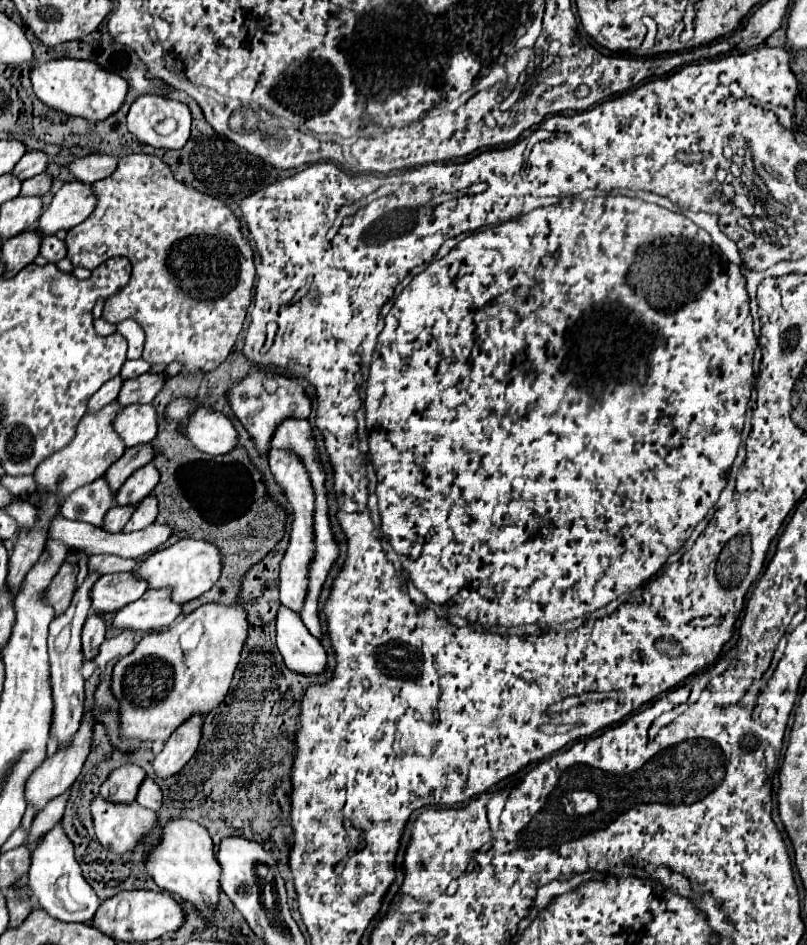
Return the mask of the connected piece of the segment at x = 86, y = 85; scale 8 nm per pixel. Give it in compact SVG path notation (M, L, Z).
M58 58L36 64L30 68L30 80L34 86L34 94L50 108L62 110L68 116L80 116L94 122L112 116L122 106L128 92L126 80L122 80L118 74L104 70L96 62L74 58Z

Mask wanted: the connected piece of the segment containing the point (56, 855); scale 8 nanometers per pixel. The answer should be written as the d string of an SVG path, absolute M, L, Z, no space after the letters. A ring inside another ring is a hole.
M62 824L54 826L46 838L34 848L32 852L32 866L28 872L28 886L32 890L34 900L54 918L62 922L82 922L92 924L92 918L100 906L100 900L96 898L96 892L92 886L82 878L80 866L74 858L74 846L68 842Z

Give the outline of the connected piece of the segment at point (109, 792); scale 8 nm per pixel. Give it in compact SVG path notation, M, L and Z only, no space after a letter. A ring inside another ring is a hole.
M124 764L110 772L110 776L100 786L100 794L114 798L114 802L132 802L136 800L136 792L144 776L146 772L138 764Z

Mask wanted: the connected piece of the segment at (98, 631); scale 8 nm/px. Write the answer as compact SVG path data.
M90 614L82 630L82 652L86 660L92 660L98 654L98 648L104 642L104 632L106 632L104 618L100 614Z

